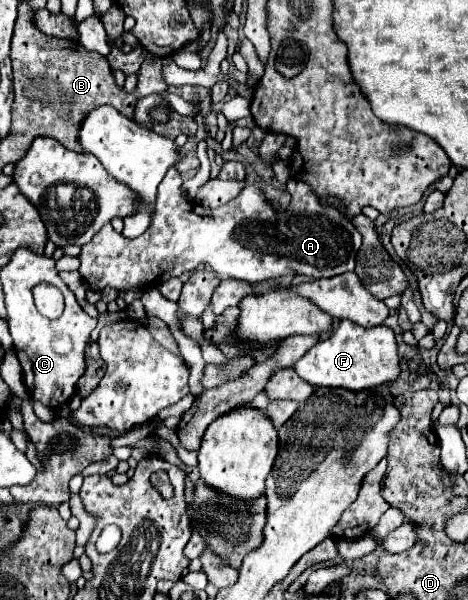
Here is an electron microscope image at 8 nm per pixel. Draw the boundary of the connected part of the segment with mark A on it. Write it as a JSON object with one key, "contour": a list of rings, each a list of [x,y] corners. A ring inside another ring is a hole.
{"contour":[[[170,169],[166,173],[166,177],[162,179],[162,183],[158,185],[158,197],[156,197],[156,207],[154,207],[154,223],[148,227],[148,231],[144,231],[140,237],[136,239],[126,239],[122,237],[122,233],[114,231],[112,225],[104,225],[94,237],[90,243],[86,243],[82,247],[82,259],[80,259],[80,275],[86,279],[88,285],[96,285],[98,289],[104,289],[104,287],[112,287],[116,291],[122,291],[122,289],[130,289],[130,287],[146,287],[146,285],[158,285],[170,277],[180,277],[184,273],[190,273],[194,271],[200,263],[210,263],[210,267],[220,275],[220,279],[242,279],[242,281],[248,281],[248,283],[260,283],[260,281],[268,281],[268,279],[278,279],[282,275],[306,275],[306,277],[312,277],[312,279],[328,279],[328,277],[336,277],[336,275],[342,275],[346,271],[354,271],[354,259],[356,259],[356,253],[362,245],[362,235],[358,233],[358,229],[334,207],[328,207],[324,205],[316,193],[298,193],[298,195],[292,195],[292,201],[286,209],[282,211],[276,211],[262,195],[262,191],[256,187],[256,185],[246,185],[238,197],[234,197],[230,203],[218,207],[218,209],[204,209],[202,205],[198,205],[196,201],[188,201],[182,193],[180,193],[180,185],[182,185],[182,179],[180,179],[180,173],[176,169]]]}

